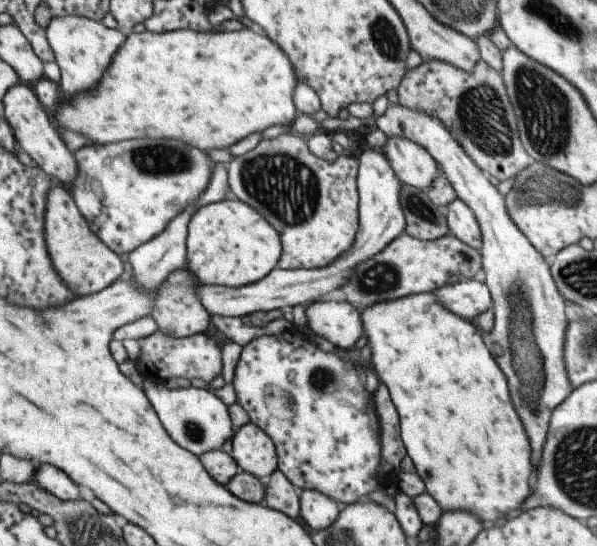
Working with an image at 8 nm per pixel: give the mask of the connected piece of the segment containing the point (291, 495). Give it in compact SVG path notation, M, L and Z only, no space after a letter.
M278 469L271 472L264 483L264 504L284 512L290 518L298 518L299 490L288 482L288 479Z

